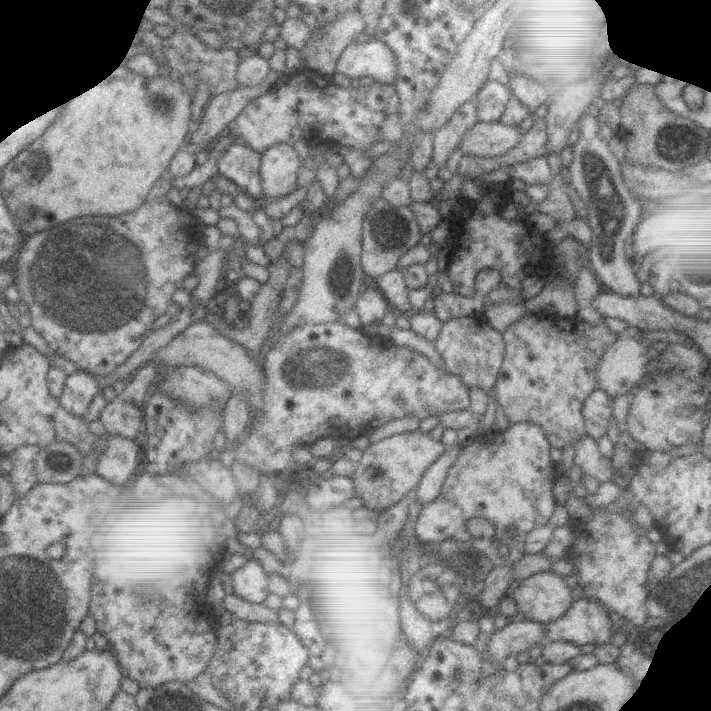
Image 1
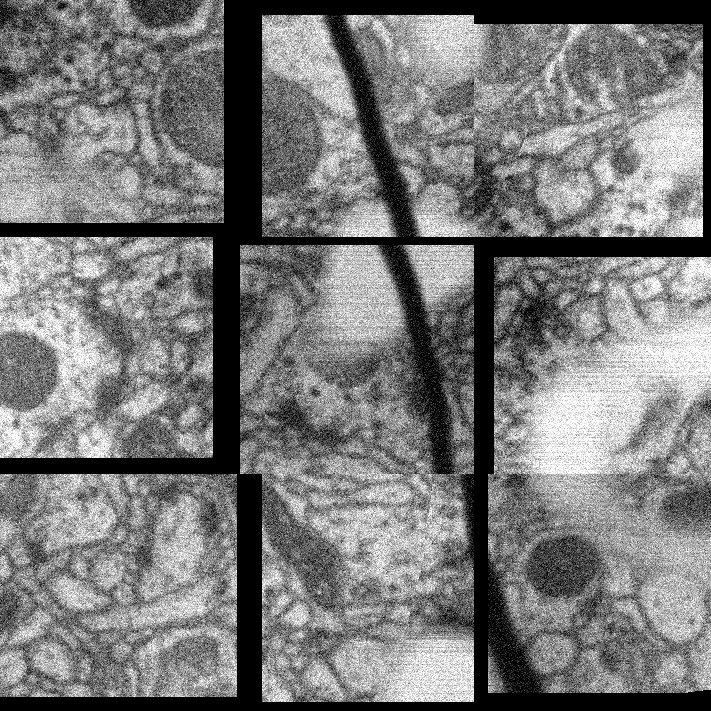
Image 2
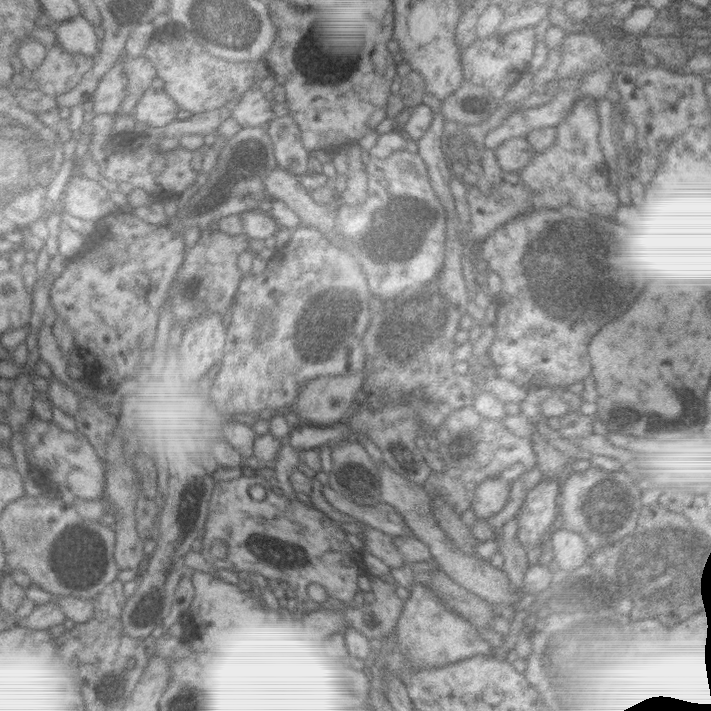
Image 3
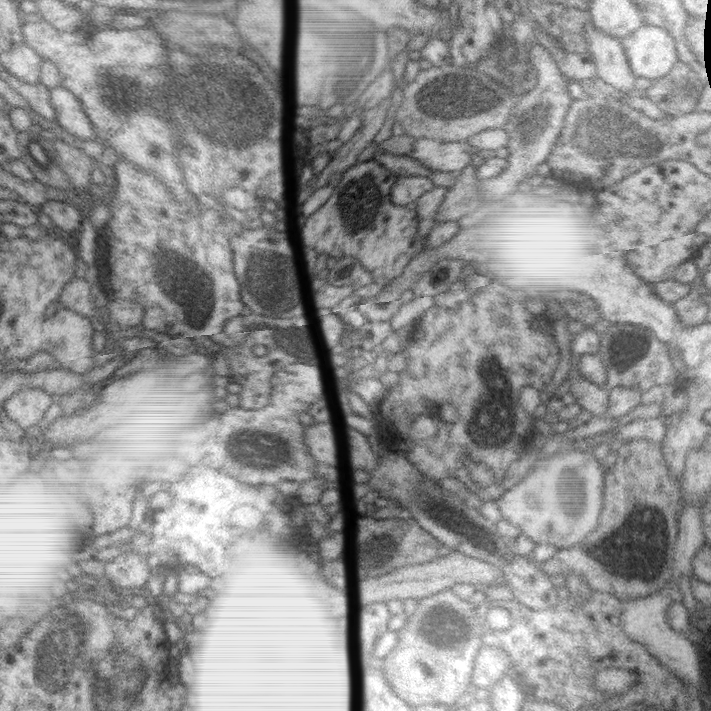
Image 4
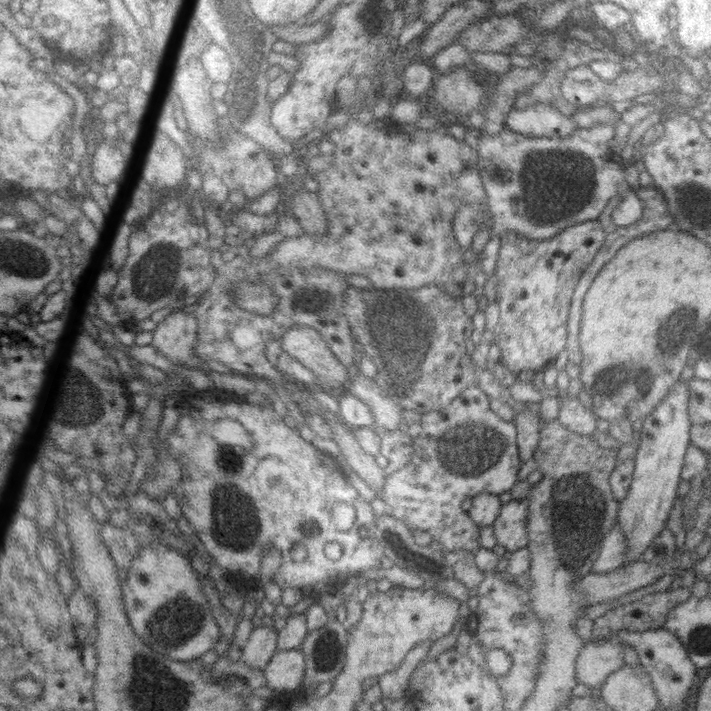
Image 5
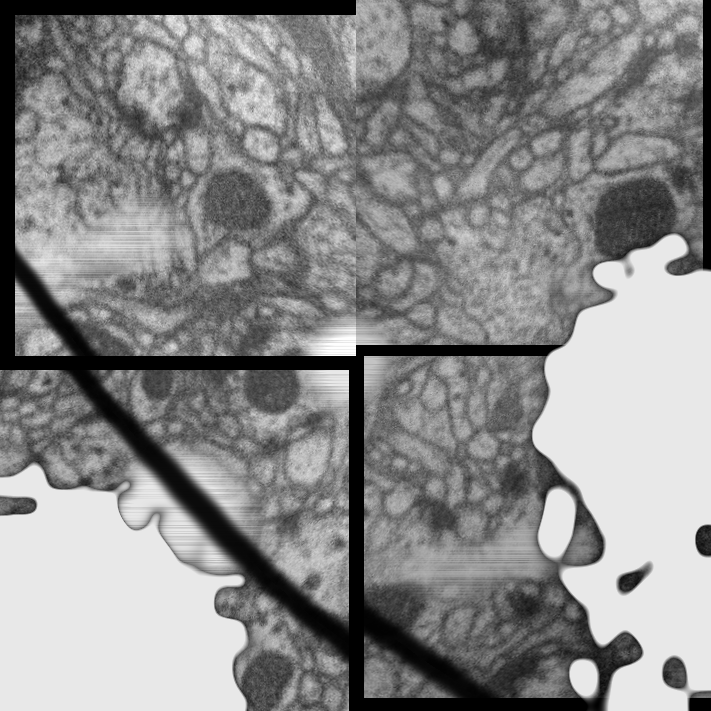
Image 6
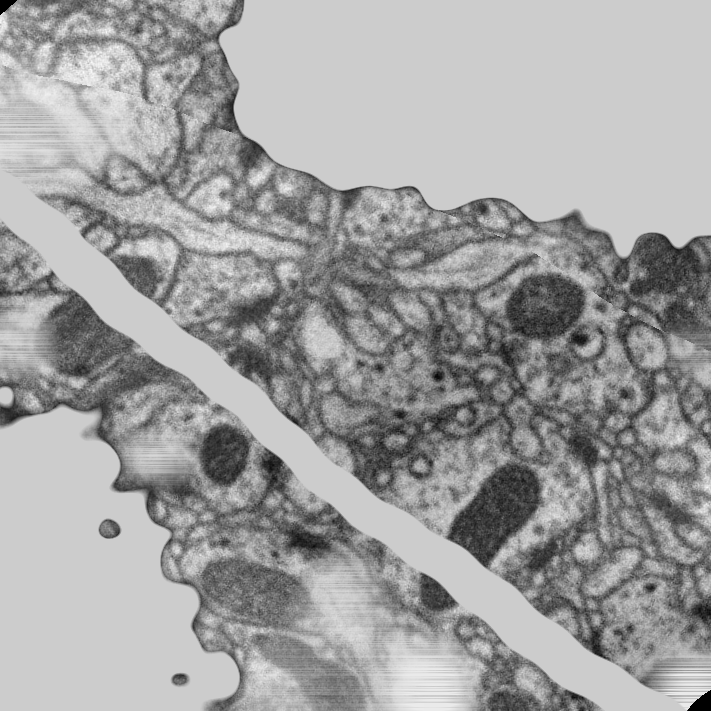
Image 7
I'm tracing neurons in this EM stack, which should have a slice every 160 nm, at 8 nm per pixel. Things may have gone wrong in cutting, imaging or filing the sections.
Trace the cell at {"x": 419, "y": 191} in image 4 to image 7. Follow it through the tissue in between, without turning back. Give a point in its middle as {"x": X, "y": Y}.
{"x": 647, "y": 347}

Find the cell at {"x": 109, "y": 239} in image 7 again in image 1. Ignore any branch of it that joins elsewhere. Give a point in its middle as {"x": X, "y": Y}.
{"x": 339, "y": 704}

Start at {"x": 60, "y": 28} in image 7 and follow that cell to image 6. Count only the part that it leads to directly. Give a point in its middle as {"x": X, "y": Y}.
{"x": 426, "y": 18}

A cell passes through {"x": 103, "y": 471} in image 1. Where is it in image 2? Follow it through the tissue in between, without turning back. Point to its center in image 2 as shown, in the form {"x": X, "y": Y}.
{"x": 88, "y": 267}

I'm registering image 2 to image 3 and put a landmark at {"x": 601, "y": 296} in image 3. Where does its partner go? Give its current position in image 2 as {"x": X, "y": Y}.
{"x": 278, "y": 115}

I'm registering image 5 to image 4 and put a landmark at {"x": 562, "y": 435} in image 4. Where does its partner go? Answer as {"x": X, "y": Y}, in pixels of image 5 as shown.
{"x": 241, "y": 604}

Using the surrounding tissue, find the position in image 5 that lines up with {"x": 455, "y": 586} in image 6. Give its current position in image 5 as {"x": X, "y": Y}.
{"x": 349, "y": 519}

